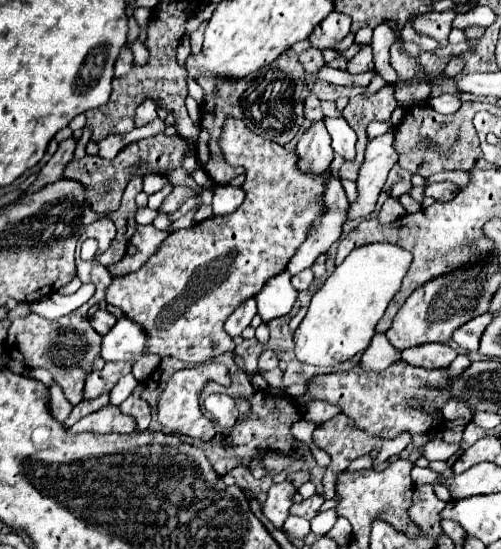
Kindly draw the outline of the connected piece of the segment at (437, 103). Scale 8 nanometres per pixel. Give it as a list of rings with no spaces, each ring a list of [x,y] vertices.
[[[440,95],[430,97],[430,107],[434,107],[438,113],[456,113],[460,109],[462,101],[458,95]]]

